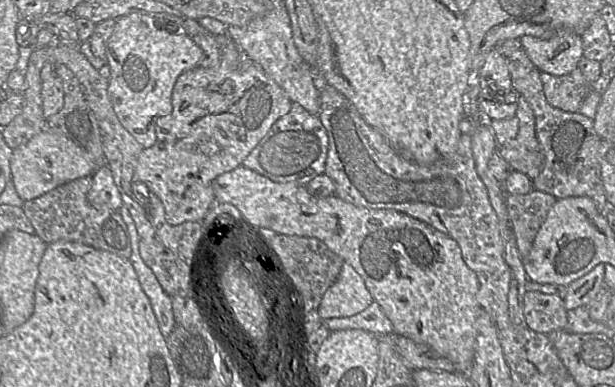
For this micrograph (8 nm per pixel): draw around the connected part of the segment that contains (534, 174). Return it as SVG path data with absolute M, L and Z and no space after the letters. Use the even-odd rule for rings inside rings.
M519 96L516 118L519 121L517 136L508 143L497 148L496 153L502 157L510 166L512 171L526 174L532 181L538 178L544 167L544 155L537 139L535 129L535 116L532 108L523 96Z

